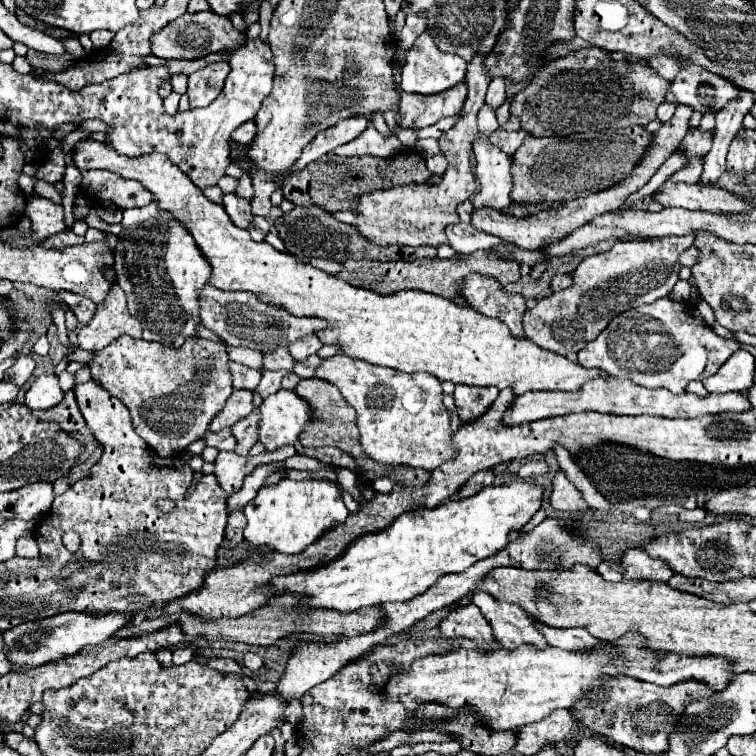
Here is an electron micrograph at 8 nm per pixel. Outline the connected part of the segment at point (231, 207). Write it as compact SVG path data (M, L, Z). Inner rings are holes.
M231 193L231 195L225 195L225 197L223 197L223 207L225 207L227 215L231 217L231 221L233 221L237 227L241 227L241 229L247 229L247 227L249 227L251 219L253 219L249 201L239 199L239 197L235 197L235 195Z

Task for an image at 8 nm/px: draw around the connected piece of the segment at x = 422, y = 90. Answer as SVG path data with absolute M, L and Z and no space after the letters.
M423 33L417 37L415 45L407 51L407 61L401 69L401 91L417 93L417 95L435 95L461 83L465 79L465 71L467 71L467 63L459 55L439 51L431 35Z

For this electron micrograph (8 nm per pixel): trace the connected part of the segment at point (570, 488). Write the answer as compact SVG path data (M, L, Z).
M557 471L557 475L553 477L551 505L553 505L553 509L565 511L565 513L591 513L589 507L587 507L587 503L581 497L581 493L565 477L563 471Z

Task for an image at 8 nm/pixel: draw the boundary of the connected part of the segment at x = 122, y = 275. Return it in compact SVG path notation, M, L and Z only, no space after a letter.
M149 203L143 209L127 209L123 211L123 231L117 239L115 247L115 271L117 285L127 293L127 305L133 317L143 323L143 339L163 343L165 347L181 347L187 339L197 337L197 329L201 325L199 319L199 297L201 289L207 285L211 277L211 265L197 249L193 237L181 223L159 211L155 203Z

